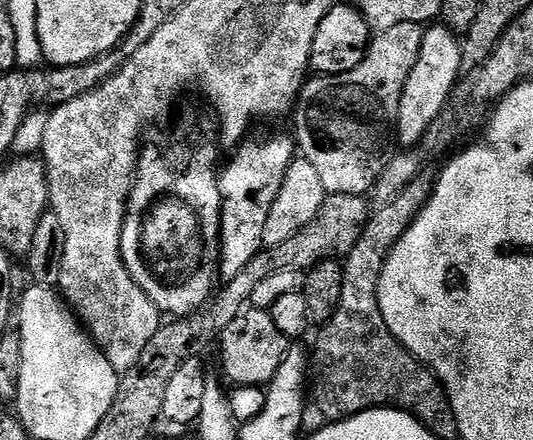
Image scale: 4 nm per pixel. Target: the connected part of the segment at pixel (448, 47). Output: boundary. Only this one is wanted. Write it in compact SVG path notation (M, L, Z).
M445 26L427 27L422 33L420 58L416 58L416 66L412 66L412 74L408 74L408 82L404 82L400 98L396 140L403 149L410 150L421 145L428 126L432 126L432 122L436 122L436 118L447 111L446 99L453 94L454 83L462 71L464 65L459 37Z

